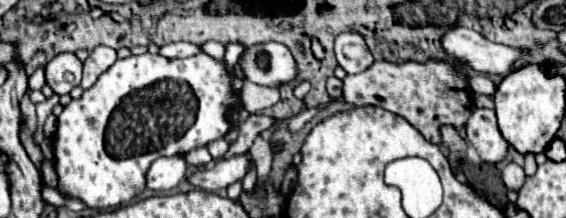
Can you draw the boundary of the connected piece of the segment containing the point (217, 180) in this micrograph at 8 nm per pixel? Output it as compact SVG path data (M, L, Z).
M235 156L229 160L219 160L213 164L213 168L199 168L187 176L187 182L195 188L215 192L219 188L227 188L235 180L241 180L247 174L249 168L249 156Z

